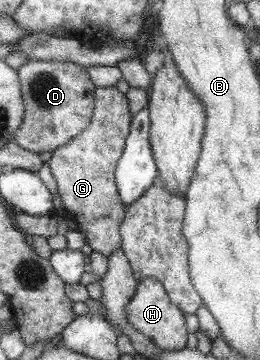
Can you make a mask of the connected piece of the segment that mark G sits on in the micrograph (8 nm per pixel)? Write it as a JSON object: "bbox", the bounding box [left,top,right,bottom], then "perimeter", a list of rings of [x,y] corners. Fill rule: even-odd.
{"bbox":[48,87,134,258],"perimeter":[[[100,87],[96,106],[92,126],[72,139],[70,144],[55,151],[48,164],[58,183],[67,213],[77,220],[93,251],[111,258],[122,248],[120,227],[123,226],[127,212],[116,184],[116,167],[126,150],[126,140],[134,116],[127,95],[116,87]]]}

